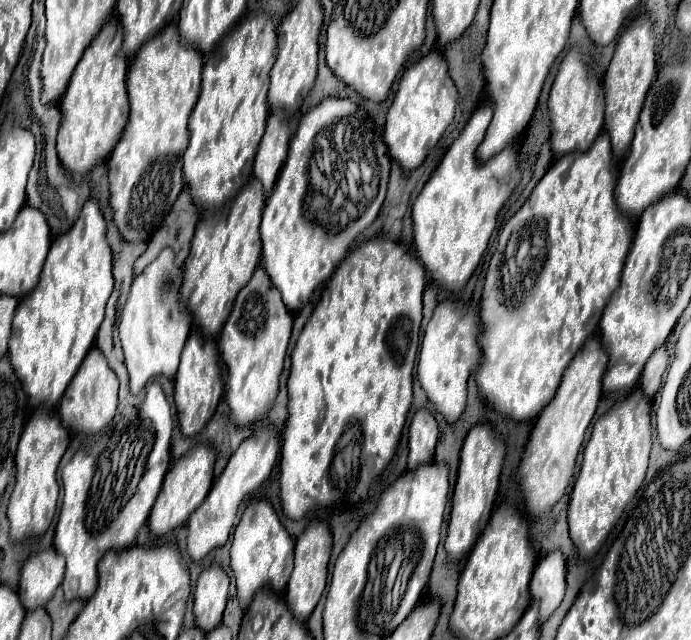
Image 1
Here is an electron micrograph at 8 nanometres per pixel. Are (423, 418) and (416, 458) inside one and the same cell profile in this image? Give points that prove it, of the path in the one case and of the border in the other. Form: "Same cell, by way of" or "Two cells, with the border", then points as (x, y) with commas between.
Same cell, by way of (422, 447)

